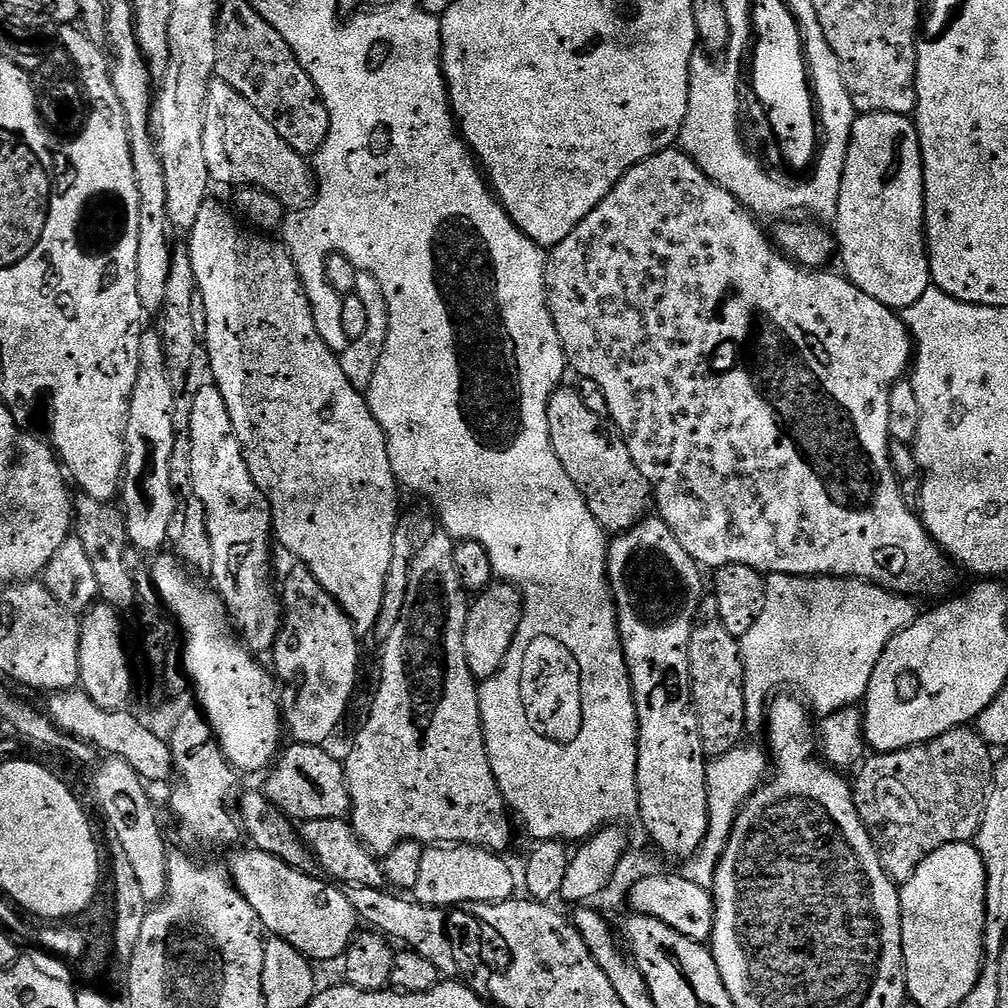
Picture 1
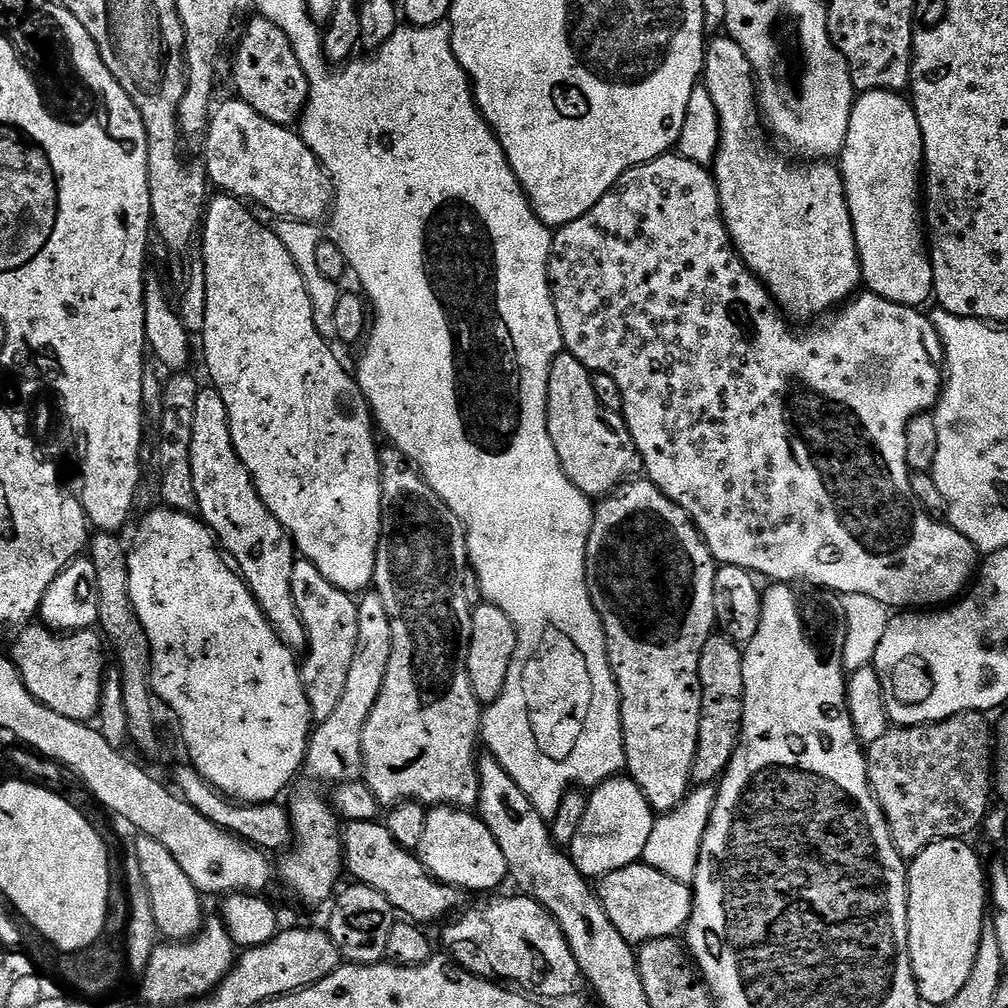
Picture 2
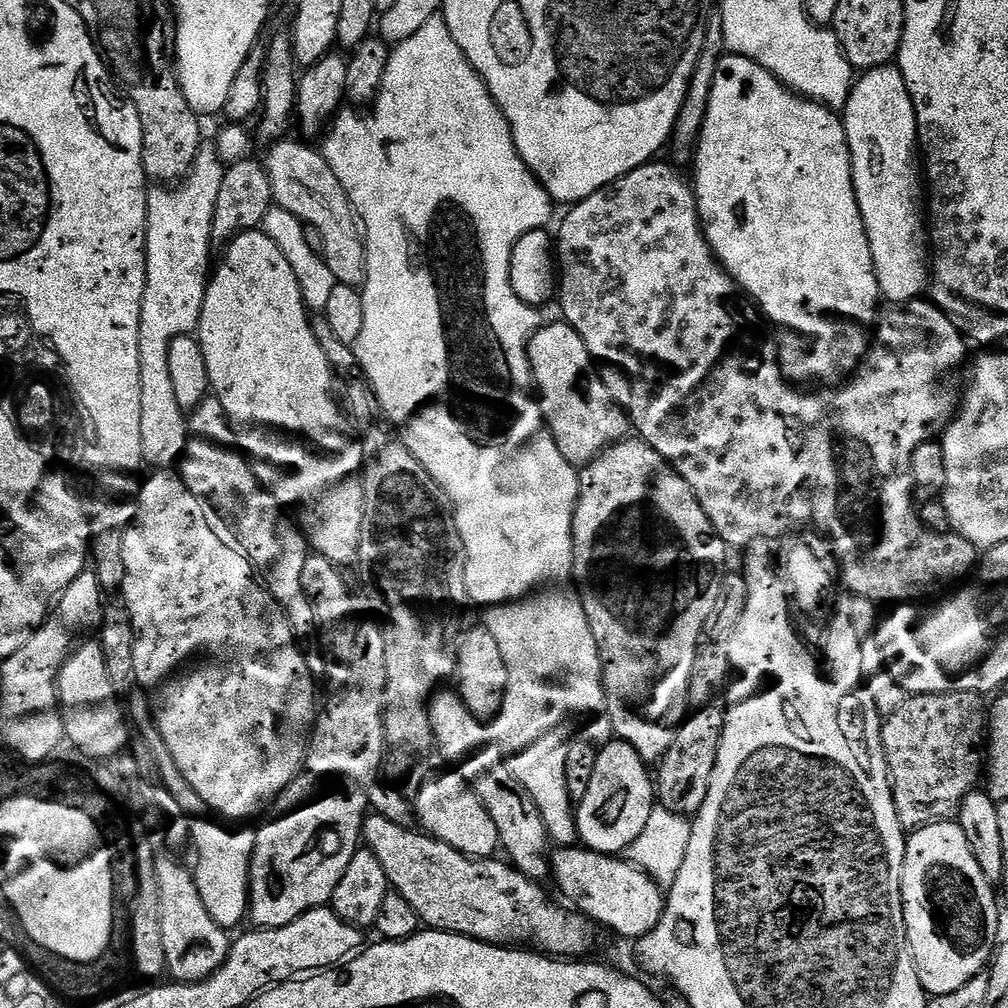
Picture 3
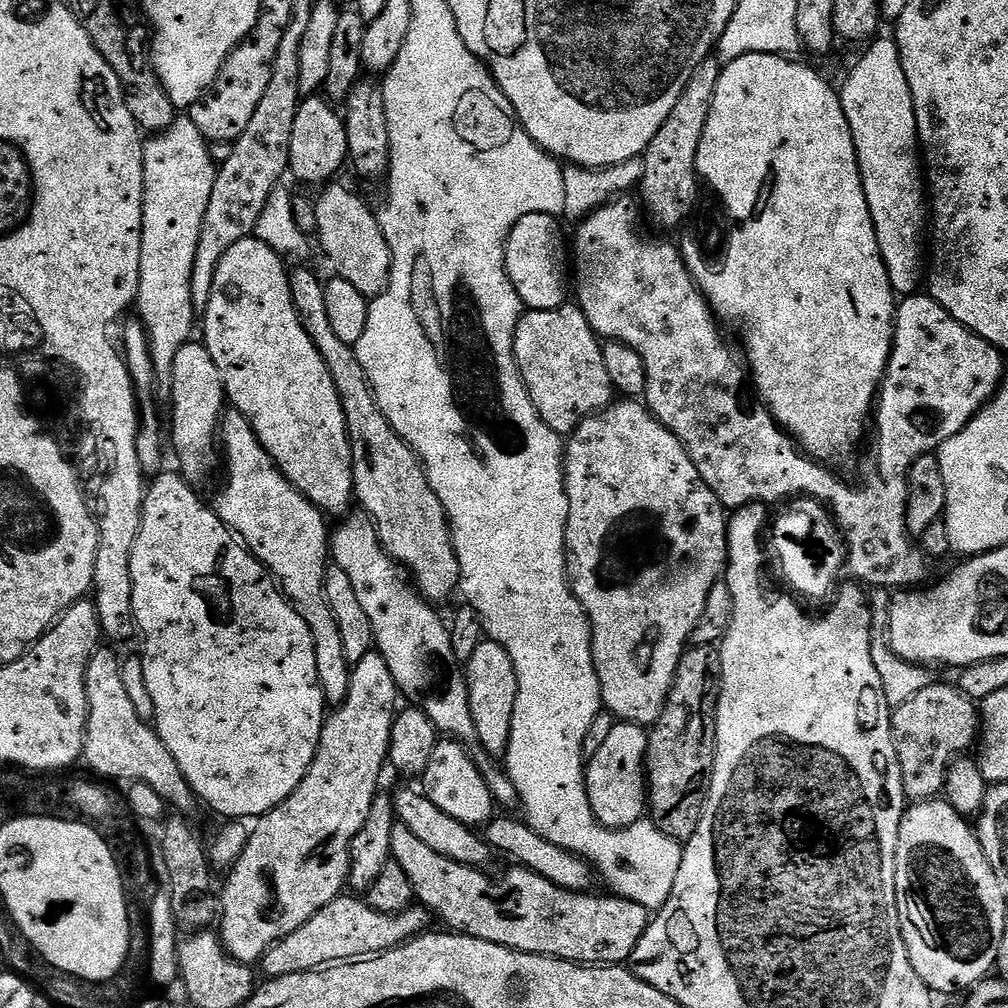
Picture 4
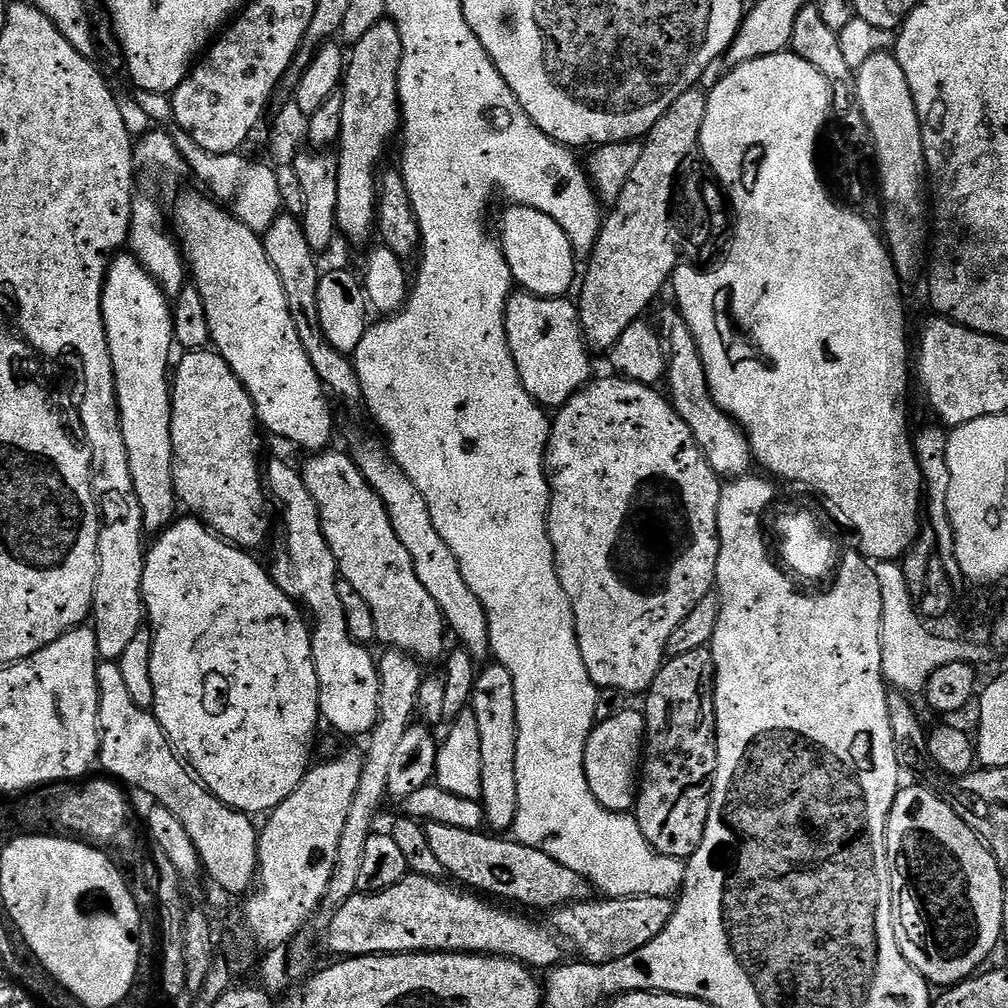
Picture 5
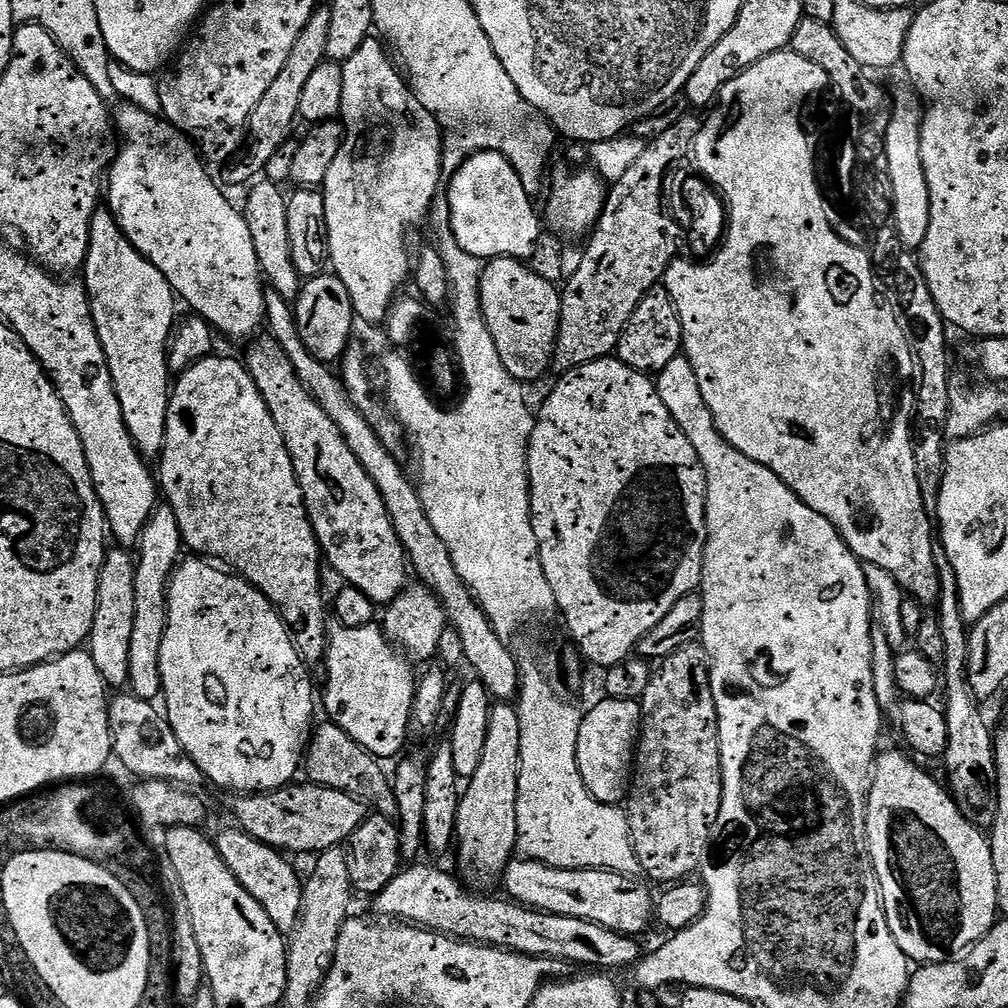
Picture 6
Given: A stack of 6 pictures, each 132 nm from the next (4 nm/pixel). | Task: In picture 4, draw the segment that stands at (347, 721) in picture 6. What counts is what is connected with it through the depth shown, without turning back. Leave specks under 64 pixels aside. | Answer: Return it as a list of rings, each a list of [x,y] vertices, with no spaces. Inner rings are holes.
[[[228,410],[221,415],[218,436],[222,441],[224,485],[214,503],[216,517],[268,569],[281,593],[310,626],[324,699],[332,706],[341,704],[348,693],[350,666],[342,654],[342,634],[338,634],[338,622],[324,593],[324,573],[330,567],[330,528],[324,525],[325,513],[284,477],[241,412]]]

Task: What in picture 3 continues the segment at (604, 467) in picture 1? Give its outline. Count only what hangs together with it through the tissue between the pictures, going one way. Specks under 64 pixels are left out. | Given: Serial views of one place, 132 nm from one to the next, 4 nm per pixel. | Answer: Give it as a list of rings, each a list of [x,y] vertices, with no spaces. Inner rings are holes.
[[[563,322],[545,323],[530,338],[528,357],[544,422],[566,462],[587,466],[607,448],[629,439],[629,413],[625,405],[614,402],[606,386],[602,386],[600,368],[594,363],[590,350],[586,350],[586,342],[582,342],[578,330]]]

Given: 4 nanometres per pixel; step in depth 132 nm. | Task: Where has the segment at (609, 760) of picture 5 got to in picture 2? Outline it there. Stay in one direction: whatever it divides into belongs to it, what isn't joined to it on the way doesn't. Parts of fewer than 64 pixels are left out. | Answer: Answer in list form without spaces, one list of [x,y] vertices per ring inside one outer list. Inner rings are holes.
[[[627,775],[612,776],[602,781],[591,789],[586,814],[582,814],[582,826],[578,826],[578,834],[574,834],[572,839],[572,865],[585,878],[599,878],[641,863],[644,847],[656,821],[650,802],[646,802],[642,790]]]

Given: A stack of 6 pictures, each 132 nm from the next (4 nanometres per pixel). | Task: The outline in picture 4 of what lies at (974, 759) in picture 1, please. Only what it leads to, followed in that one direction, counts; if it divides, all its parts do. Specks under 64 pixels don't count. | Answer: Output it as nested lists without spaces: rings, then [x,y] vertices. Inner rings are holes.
[[[933,682],[910,702],[892,713],[892,741],[902,766],[904,794],[909,801],[935,800],[944,791],[948,767],[961,759],[968,747],[975,745],[981,731],[977,701],[971,700],[959,687]]]

